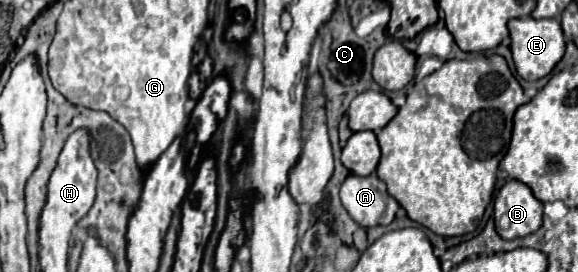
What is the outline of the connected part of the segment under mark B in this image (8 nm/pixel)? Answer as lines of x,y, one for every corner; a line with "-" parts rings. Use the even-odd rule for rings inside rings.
508,181
494,199
494,220
502,239
526,237
542,225
542,201
520,181

